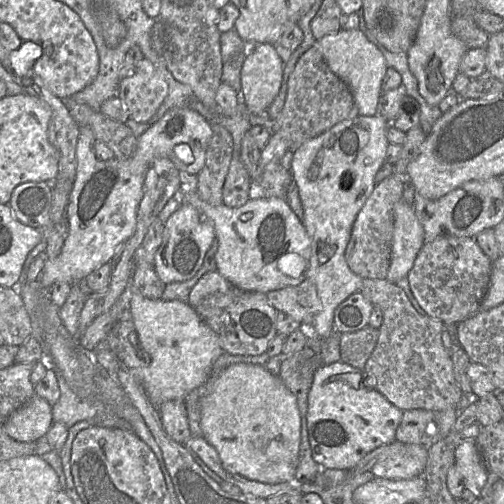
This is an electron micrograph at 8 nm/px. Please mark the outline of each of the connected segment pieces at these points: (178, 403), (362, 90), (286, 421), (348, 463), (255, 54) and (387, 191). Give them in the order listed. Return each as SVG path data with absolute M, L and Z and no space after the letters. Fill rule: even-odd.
M183 399L166 401L160 406L159 412L167 435L179 444L186 444L191 433Z
M358 28L352 30L340 29L316 40L325 62L330 70L346 83L351 91L358 114L374 116L377 112L381 84L388 68L383 53Z
M237 363L216 376L210 391L205 389L204 384L198 390L203 437L215 448L227 471L266 484L294 481L299 463L301 415L296 396L278 375L273 375L263 365Z
M341 360L323 365L314 374L306 415L314 461L322 469L352 469L368 453L396 441L403 413L379 391L366 386L365 370Z
M273 44L247 45L241 71L241 90L252 115L264 115L282 83L284 63Z
M393 173L375 185L353 223L344 257L350 270L363 279L386 279L393 243L394 206L403 198L405 182L407 177L401 178Z

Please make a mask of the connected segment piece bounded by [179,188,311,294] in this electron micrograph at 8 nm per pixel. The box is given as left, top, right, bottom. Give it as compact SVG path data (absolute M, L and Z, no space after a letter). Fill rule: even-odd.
M184 191L182 193L183 203L188 203L201 212L214 226L215 238L218 240L218 249L215 254L216 270L230 283L247 291L255 291L267 294L270 291L279 290L289 286L297 286L305 281L306 276L302 274L292 277L286 271L282 260L285 257L299 258L304 256L308 262L311 252L311 239L302 221L292 212L284 199L272 198L250 198L243 206L230 208L226 205L211 205L204 201L197 191Z

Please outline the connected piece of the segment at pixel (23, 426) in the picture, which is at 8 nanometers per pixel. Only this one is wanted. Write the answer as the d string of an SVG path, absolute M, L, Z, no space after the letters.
M34 394L6 420L3 425L5 433L18 442L36 442L53 424L52 408L45 399Z

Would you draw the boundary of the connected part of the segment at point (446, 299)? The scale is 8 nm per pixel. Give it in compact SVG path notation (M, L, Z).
M439 236L431 242L424 243L409 271L407 278L410 289L425 312L446 326L457 326L478 312L479 306L488 290L492 261L478 246L475 238Z

